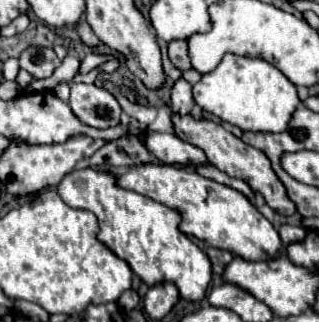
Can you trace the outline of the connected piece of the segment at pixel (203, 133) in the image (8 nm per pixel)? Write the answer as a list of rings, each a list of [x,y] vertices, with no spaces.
[[[172,113],[172,125],[174,125],[174,133],[182,139],[182,141],[188,141],[196,147],[200,147],[208,161],[218,167],[220,171],[224,171],[226,175],[230,177],[238,177],[238,179],[244,179],[246,183],[250,183],[250,187],[258,193],[264,195],[266,203],[282,213],[282,215],[292,215],[296,211],[296,205],[288,199],[286,195],[286,189],[284,185],[280,183],[280,179],[272,173],[272,167],[270,167],[270,161],[268,157],[260,151],[260,149],[254,149],[246,143],[242,143],[242,139],[234,137],[230,131],[224,129],[222,123],[214,123],[210,119],[194,119],[192,115],[178,115],[178,113]]]

